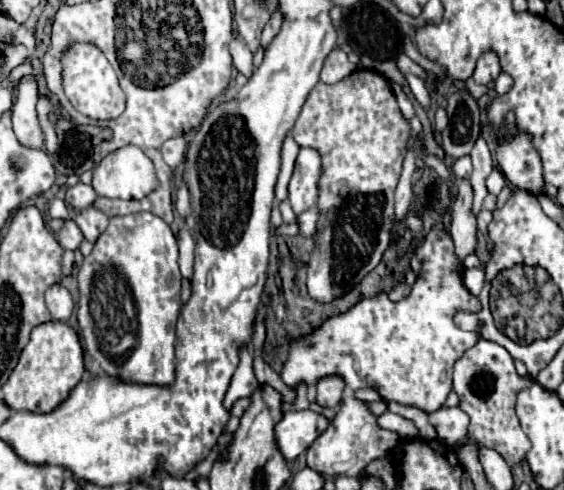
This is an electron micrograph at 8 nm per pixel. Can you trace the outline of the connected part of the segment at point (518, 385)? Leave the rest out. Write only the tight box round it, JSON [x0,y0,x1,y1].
[454,338,534,466]

